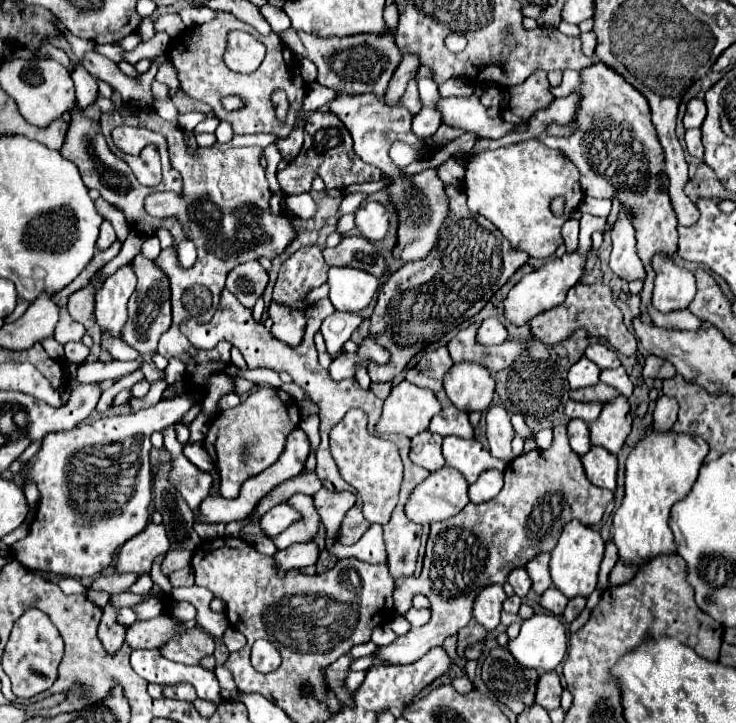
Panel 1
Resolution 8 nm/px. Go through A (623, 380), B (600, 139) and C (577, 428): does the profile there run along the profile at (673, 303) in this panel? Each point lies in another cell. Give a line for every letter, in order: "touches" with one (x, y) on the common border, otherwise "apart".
A: apart
B: touches (654, 272)
C: apart

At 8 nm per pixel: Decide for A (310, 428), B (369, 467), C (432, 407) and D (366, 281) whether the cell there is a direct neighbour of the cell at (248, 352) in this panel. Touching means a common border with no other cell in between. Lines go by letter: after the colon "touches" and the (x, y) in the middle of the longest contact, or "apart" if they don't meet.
A: touches (319, 431)
B: touches (330, 450)
C: touches (381, 412)
D: touches (332, 303)

